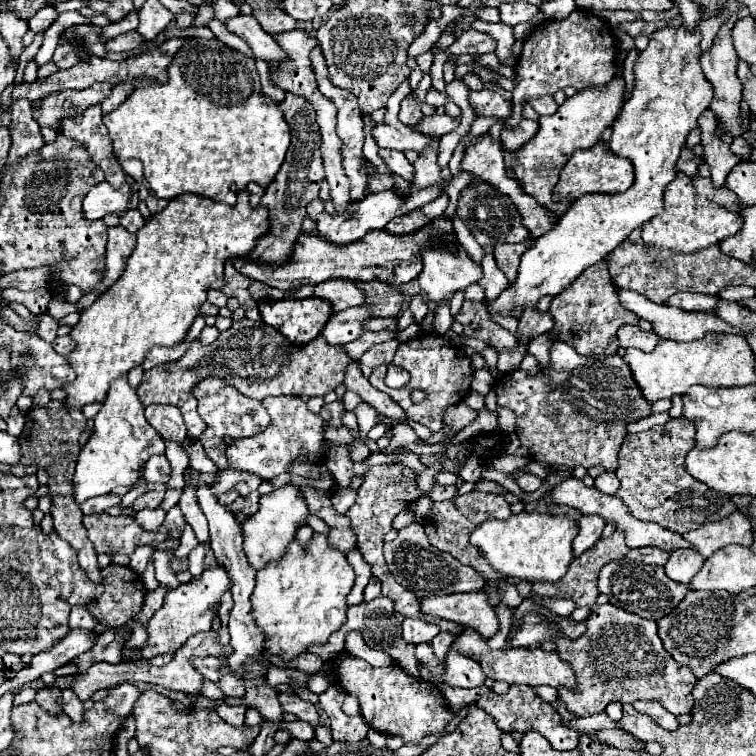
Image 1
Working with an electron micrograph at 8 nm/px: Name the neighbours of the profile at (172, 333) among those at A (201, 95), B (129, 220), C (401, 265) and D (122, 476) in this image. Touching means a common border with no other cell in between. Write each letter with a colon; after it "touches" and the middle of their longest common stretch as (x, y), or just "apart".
A: touches (210, 197)
B: touches (140, 227)
C: touches (238, 256)
D: touches (109, 386)

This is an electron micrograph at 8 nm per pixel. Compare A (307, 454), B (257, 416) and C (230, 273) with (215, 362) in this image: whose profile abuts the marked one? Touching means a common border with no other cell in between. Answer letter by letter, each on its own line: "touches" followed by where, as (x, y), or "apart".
A: touches (281, 395)
B: touches (229, 383)
C: touches (252, 319)

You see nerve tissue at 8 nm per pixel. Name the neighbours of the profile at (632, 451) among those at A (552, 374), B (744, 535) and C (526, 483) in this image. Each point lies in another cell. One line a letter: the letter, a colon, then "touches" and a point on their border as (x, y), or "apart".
A: touches (618, 451)
B: touches (709, 522)
C: apart

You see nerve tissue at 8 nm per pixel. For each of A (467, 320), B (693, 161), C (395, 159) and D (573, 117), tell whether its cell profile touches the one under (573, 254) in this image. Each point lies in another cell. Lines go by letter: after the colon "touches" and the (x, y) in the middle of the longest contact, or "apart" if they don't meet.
A: touches (487, 307)
B: touches (678, 157)
C: apart
D: touches (618, 115)

